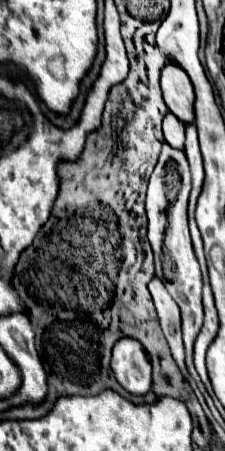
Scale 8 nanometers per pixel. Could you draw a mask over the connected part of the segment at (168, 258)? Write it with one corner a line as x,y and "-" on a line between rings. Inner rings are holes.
163,144
163,150
159,154
159,162
149,178
147,188
147,218
149,218
149,242
155,254
155,270
157,276
163,280
165,288
181,308
181,320
183,320
183,342
185,342
185,354
187,354
187,368
191,376
197,376
193,366
193,342
203,326
203,306
201,306
201,270
199,262
195,258
191,236
187,228
187,200
191,192
191,170
189,162
185,158
185,152
179,148
-
155,216
167,218
167,228
161,238
161,248
157,248
157,234
155,234

